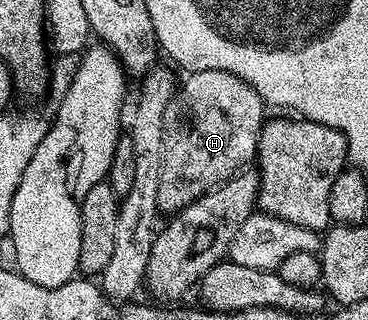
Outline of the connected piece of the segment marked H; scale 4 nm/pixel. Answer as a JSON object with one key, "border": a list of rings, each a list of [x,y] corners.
{"border":[[[200,70],[189,73],[176,92],[176,106],[182,113],[178,120],[165,125],[160,166],[158,210],[173,214],[187,208],[225,180],[243,171],[258,154],[262,126],[267,119],[267,105],[244,78],[224,70]]]}

